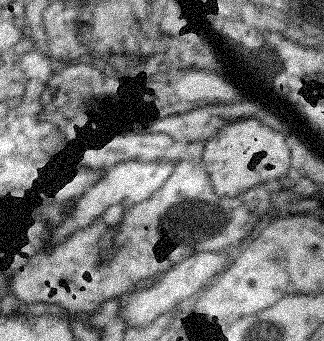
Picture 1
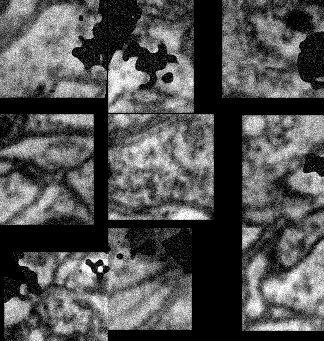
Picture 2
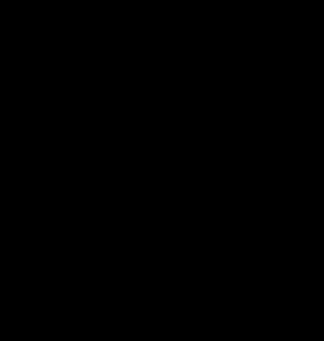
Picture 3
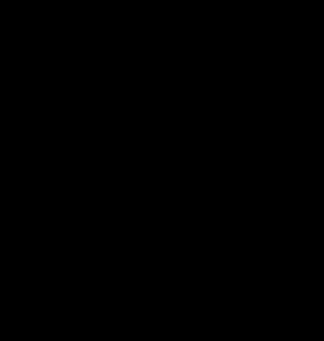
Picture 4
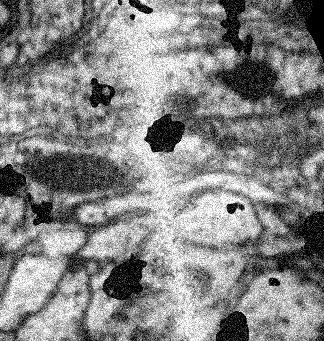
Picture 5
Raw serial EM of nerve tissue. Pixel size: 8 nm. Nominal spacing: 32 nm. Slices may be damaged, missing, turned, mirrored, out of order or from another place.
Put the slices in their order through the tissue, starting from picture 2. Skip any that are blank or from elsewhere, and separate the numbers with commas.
2, 1, 5

